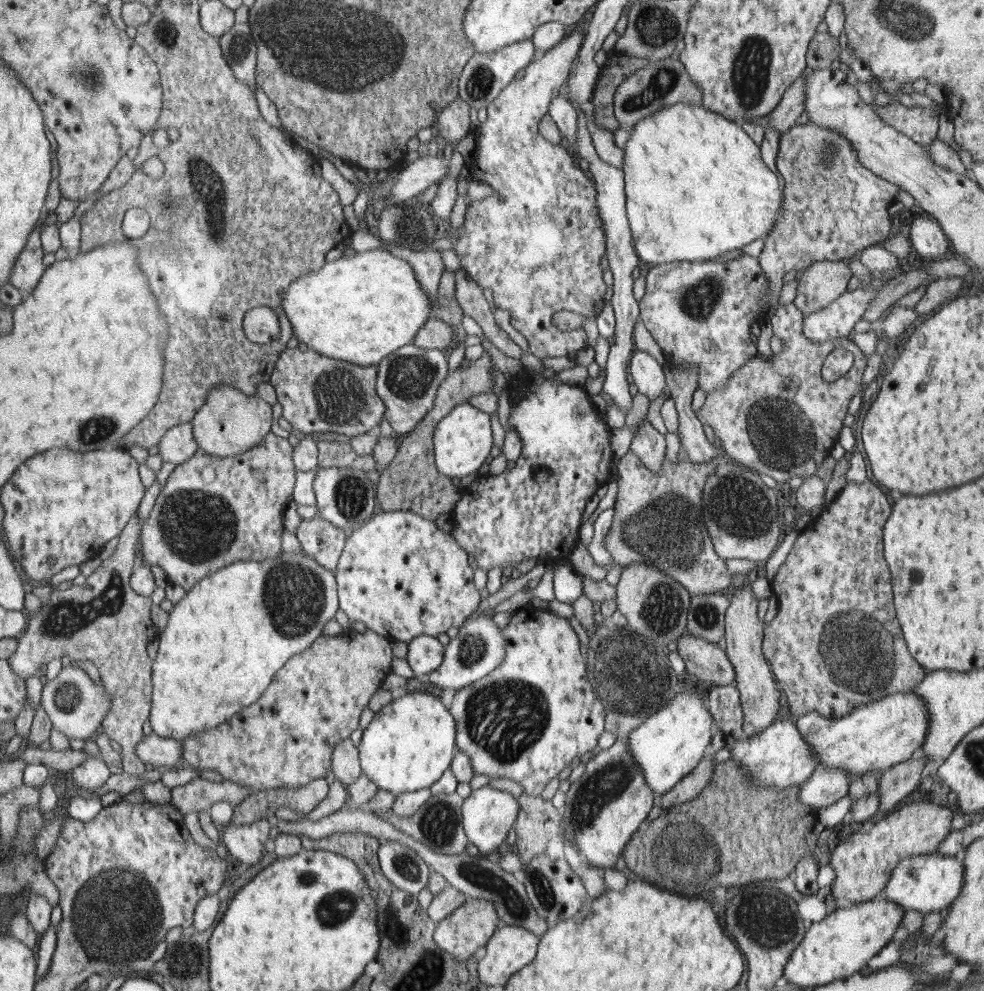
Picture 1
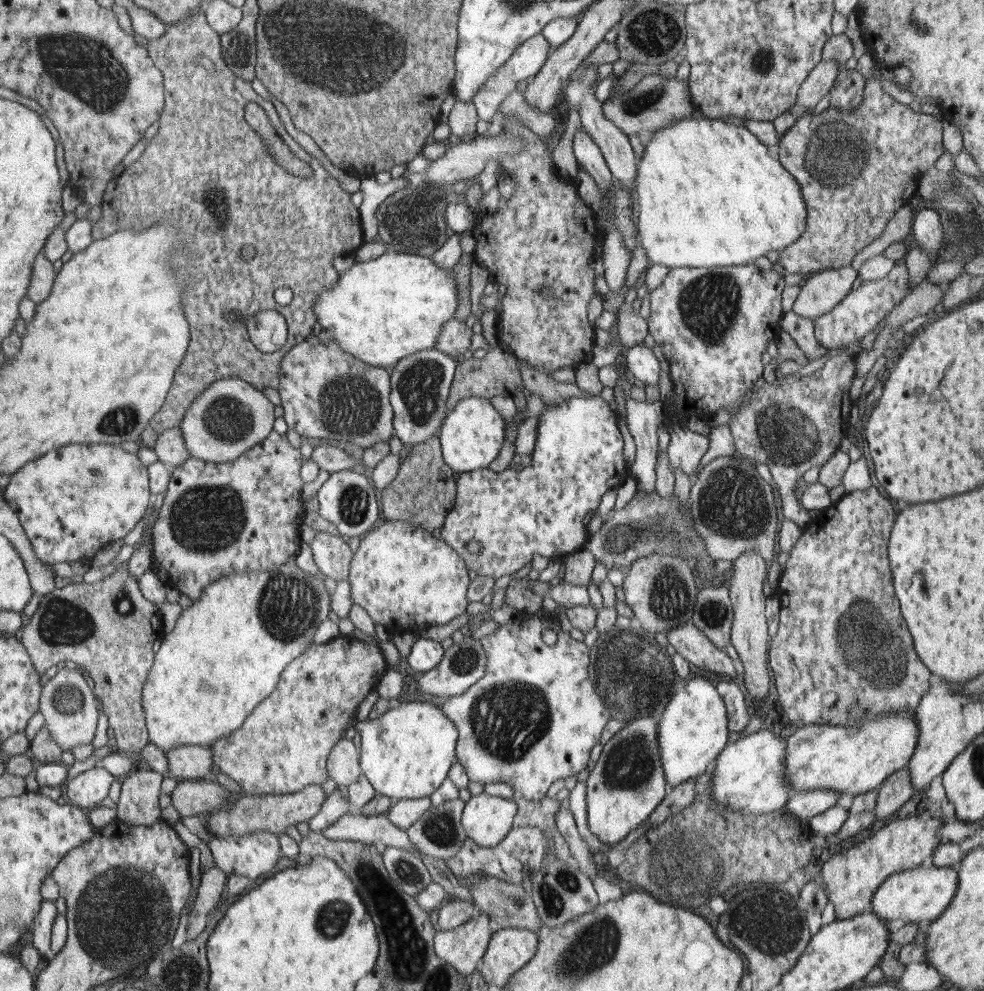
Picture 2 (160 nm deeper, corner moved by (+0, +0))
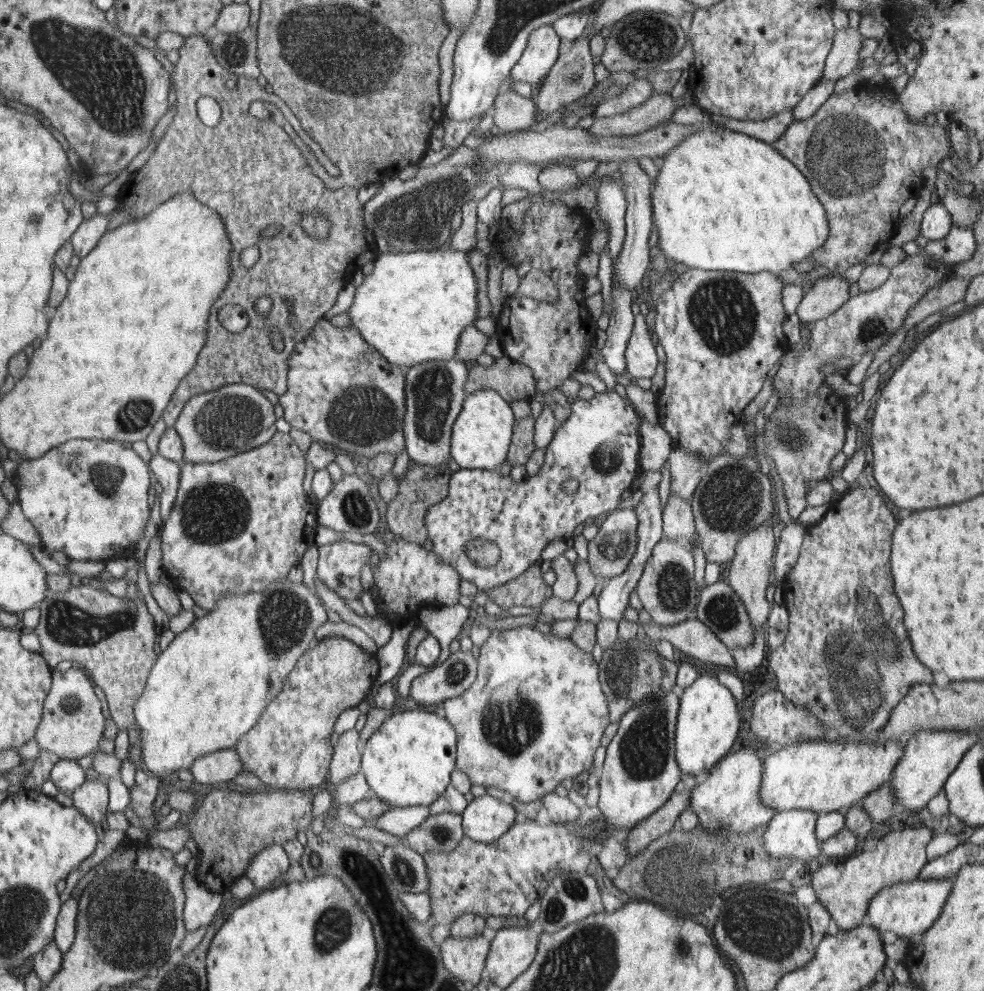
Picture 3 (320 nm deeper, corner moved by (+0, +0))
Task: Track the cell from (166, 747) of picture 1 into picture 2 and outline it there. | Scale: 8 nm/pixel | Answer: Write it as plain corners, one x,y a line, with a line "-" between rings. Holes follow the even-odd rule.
190,744
181,748
171,748
164,754
169,762
169,772
176,777
203,779
212,773
215,766
214,753
209,747

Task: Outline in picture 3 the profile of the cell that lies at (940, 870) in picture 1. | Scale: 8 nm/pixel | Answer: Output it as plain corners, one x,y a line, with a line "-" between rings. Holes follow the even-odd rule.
919,877
910,882
891,883
870,899
866,923
878,930
882,937
889,931
895,936
910,938
912,941
917,940
938,920
948,900
952,885
952,879
948,878
924,880

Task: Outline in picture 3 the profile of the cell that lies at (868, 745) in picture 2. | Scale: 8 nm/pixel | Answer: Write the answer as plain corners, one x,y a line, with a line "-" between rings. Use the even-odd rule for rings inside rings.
839,737
839,740
809,740
791,742
780,750
768,753
763,760
761,789
759,795
764,806
773,808
776,813
784,810
811,810
818,814
836,812
854,807
872,791
884,783
889,783
890,774
900,760
905,749
899,742
886,741
882,744
868,739

